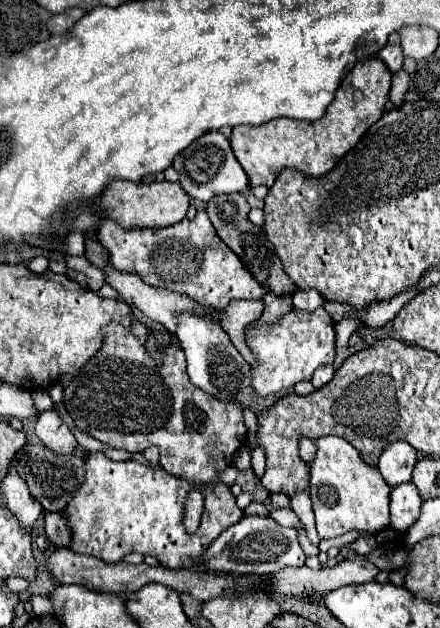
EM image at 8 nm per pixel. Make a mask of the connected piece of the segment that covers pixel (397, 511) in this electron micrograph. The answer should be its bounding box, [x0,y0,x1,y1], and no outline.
[390,483,422,533]

